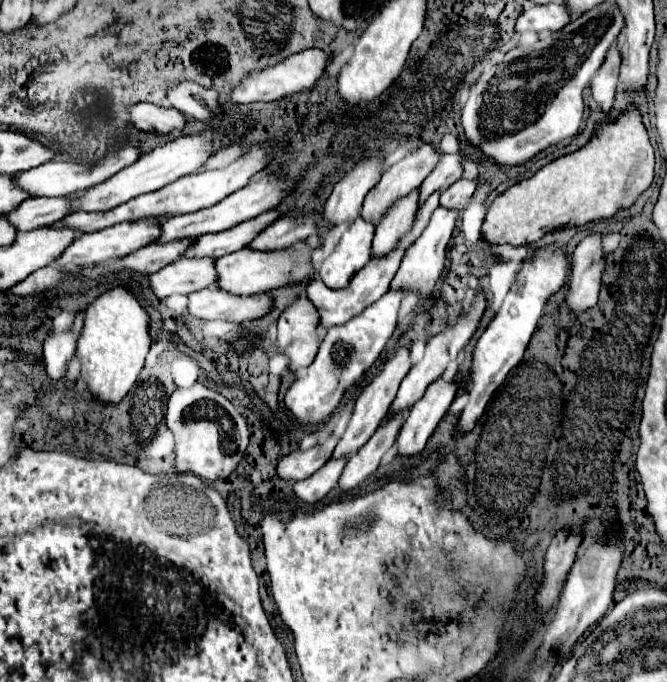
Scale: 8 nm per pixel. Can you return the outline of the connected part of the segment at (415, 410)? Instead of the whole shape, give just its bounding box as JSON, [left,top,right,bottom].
[398,377,458,455]

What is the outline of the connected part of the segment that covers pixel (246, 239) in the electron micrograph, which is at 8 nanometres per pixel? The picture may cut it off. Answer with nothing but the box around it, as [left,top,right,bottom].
[188,209,282,257]

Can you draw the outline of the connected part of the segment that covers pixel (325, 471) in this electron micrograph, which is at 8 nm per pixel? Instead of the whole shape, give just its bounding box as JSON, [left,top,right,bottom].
[294,457,348,503]

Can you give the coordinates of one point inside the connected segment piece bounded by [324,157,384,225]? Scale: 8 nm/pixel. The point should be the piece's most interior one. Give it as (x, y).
(343, 206)

